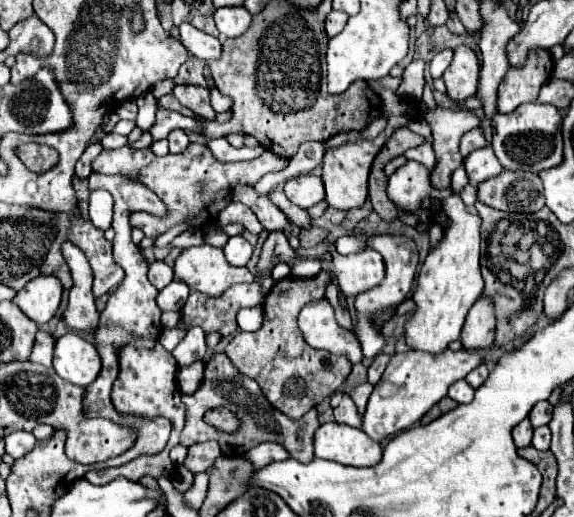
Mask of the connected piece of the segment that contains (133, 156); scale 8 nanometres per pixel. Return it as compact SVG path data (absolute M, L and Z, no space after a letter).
M190 143L188 149L180 155L164 155L158 157L150 149L130 149L128 145L120 149L104 149L94 161L92 171L94 173L106 173L106 175L132 175L138 181L142 181L148 189L152 189L166 205L166 217L158 219L146 211L137 211L130 215L130 225L142 229L146 237L158 237L166 233L172 225L180 221L190 221L196 229L204 229L212 223L216 223L218 213L228 205L230 191L236 185L256 185L266 173L276 173L288 167L288 159L280 157L276 153L264 151L262 157L252 161L236 161L236 163L222 163L218 161L208 145Z

